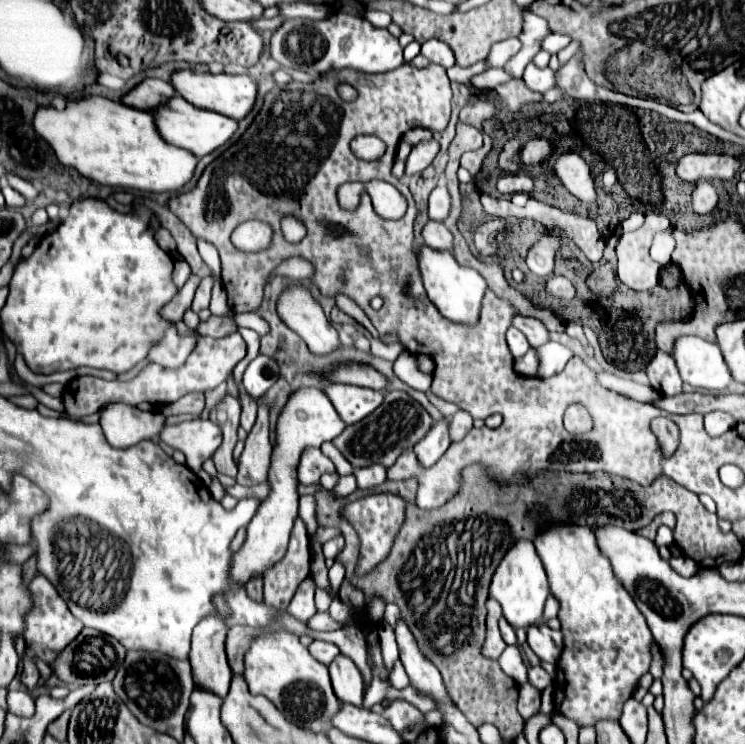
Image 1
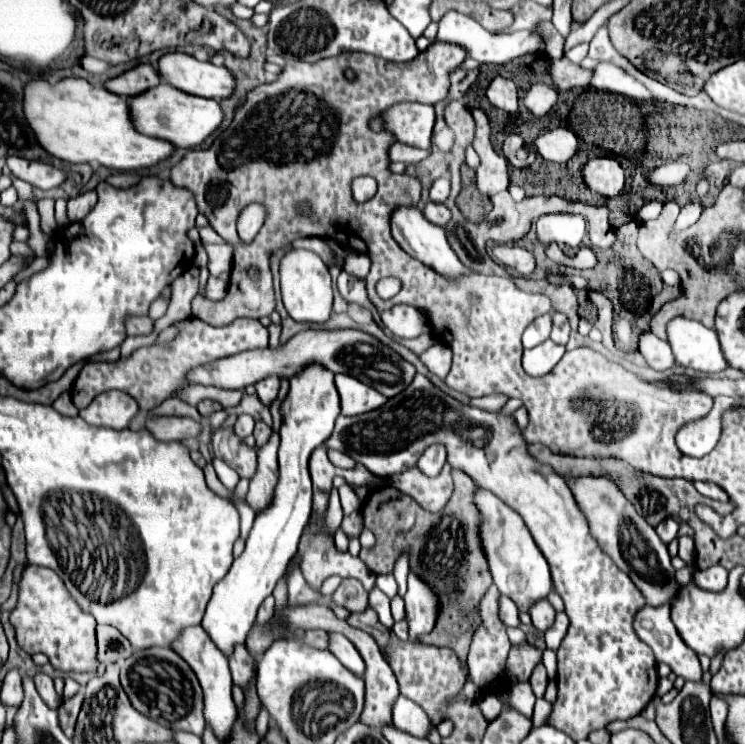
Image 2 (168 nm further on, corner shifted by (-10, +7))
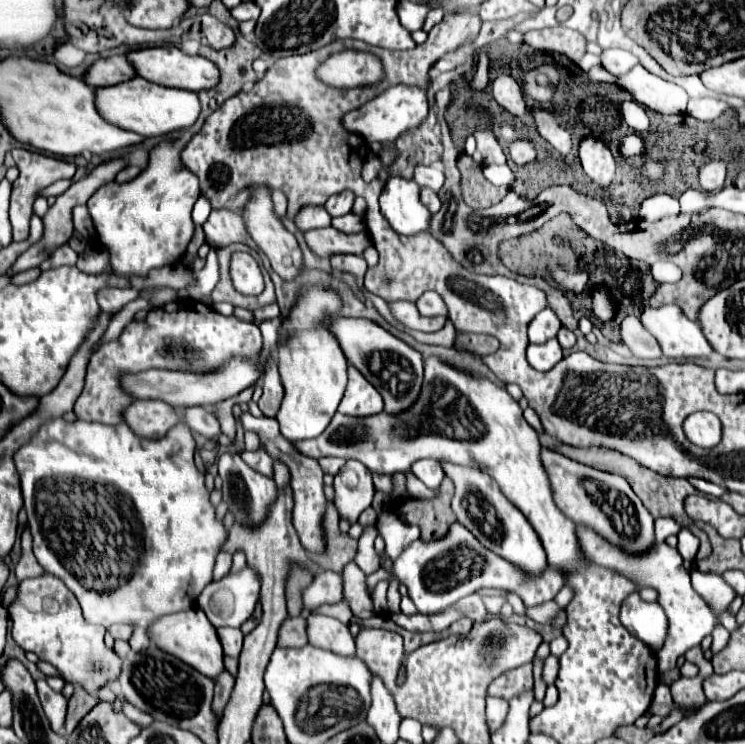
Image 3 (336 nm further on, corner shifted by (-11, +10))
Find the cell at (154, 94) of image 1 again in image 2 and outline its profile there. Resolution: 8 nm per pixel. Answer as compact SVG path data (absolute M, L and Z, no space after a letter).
M146 63L146 65L138 65L130 71L126 71L124 75L120 75L116 79L110 79L104 87L116 95L136 97L156 85L160 85L160 73L156 67Z

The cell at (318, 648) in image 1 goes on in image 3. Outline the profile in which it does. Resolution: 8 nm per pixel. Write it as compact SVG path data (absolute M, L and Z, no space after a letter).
M289 616L287 622L283 622L283 626L279 630L277 646L301 648L305 644L307 644L307 624L305 624L305 618Z

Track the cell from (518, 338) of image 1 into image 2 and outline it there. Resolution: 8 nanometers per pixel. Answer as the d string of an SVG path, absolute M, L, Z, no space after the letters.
M550 313L534 319L526 331L524 331L524 337L522 337L522 343L524 343L524 349L532 349L536 345L540 345L542 341L546 341L550 337L550 327L552 327L552 319L550 319Z

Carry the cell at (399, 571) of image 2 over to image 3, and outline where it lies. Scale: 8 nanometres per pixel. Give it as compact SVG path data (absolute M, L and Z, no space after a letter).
M385 510L379 514L377 520L377 530L385 540L385 552L391 556L391 560L395 560L401 550L419 538L419 528L417 526L407 526L403 524L393 512Z

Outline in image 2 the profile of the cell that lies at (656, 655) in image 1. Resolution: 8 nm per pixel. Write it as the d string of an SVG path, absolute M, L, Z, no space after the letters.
M660 605L660 607L642 607L634 619L634 631L638 633L638 637L652 647L656 661L658 663L666 663L678 677L684 677L686 681L700 681L702 679L702 669L700 669L700 661L698 655L682 641L682 637L678 635L672 619L670 619L670 605Z

